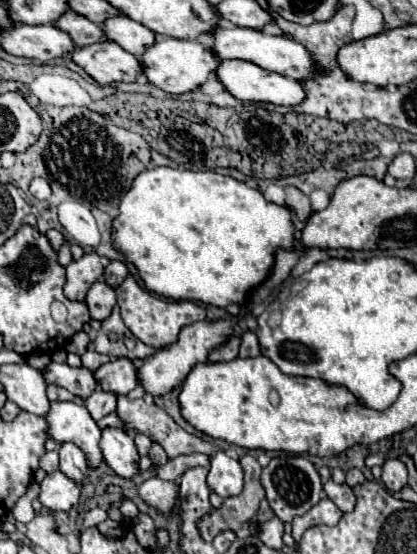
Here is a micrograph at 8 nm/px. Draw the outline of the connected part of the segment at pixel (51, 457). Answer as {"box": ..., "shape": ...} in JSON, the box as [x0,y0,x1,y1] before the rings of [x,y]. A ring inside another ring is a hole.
{"box":[39,450,59,472],"shape":[[[57,450],[45,452],[45,454],[41,456],[41,460],[39,460],[39,468],[45,470],[45,472],[55,472],[57,466],[59,466],[59,454],[57,454]]]}

